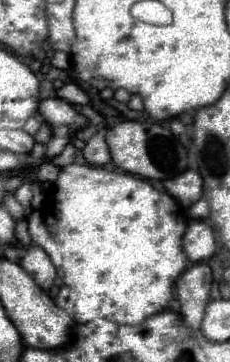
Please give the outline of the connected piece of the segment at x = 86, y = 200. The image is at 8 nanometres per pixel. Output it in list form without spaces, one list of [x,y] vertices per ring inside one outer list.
[[[66,165],[60,169],[58,179],[52,183],[40,207],[44,223],[62,251],[60,277],[76,293],[76,315],[82,321],[106,317],[114,323],[138,325],[144,319],[168,309],[172,287],[180,273],[190,265],[182,251],[182,235],[186,231],[186,215],[180,205],[168,195],[156,191],[144,179],[108,171],[92,165]]]

